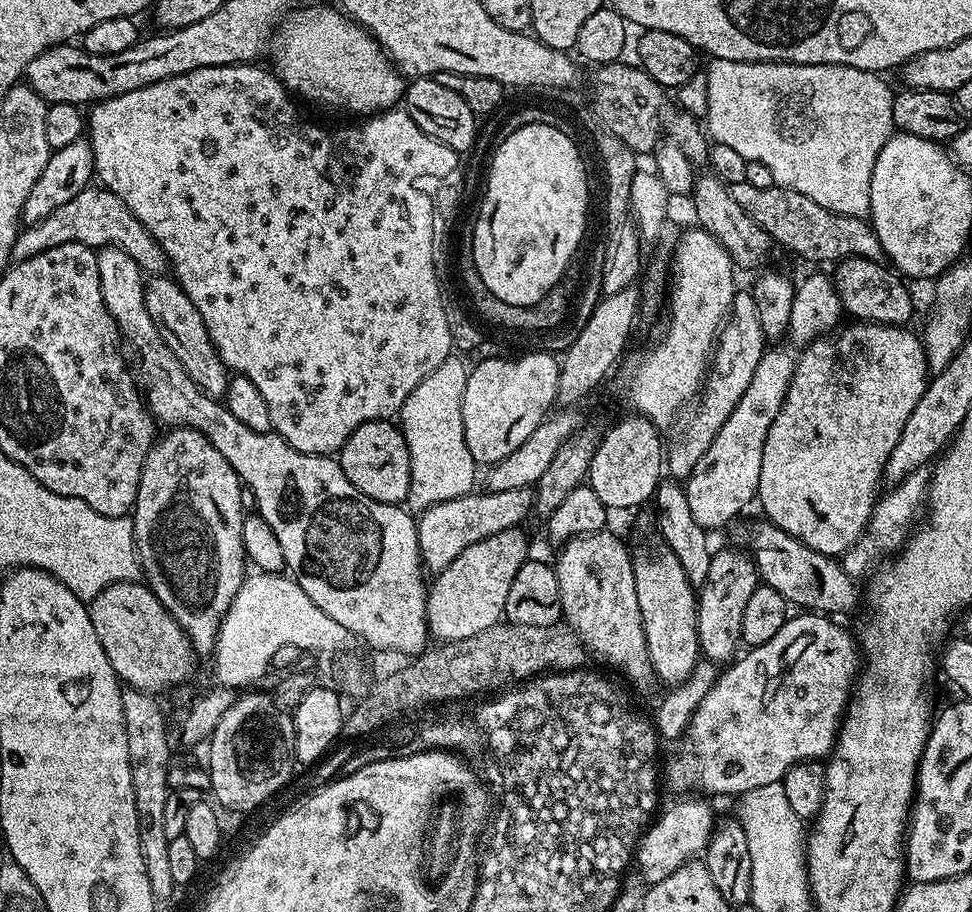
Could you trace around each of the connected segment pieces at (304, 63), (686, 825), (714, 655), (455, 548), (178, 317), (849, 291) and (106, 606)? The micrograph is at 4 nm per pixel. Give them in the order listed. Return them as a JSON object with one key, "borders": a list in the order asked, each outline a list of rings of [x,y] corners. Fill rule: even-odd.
{"borders":[[[[329,6],[329,8],[297,7],[279,21],[270,44],[273,64],[271,67],[289,93],[295,94],[301,101],[302,99],[313,100],[314,103],[321,104],[324,108],[333,108],[336,112],[364,112],[363,114],[392,110],[401,103],[406,80],[400,69],[393,64],[388,53],[361,24],[345,16],[335,6]]],[[[692,798],[677,799],[680,801],[673,808],[668,808],[665,812],[663,809],[637,844],[634,864],[635,867],[640,867],[637,868],[638,875],[642,877],[645,885],[651,886],[662,882],[662,878],[670,878],[670,874],[674,874],[678,866],[699,857],[708,846],[714,827],[712,808],[704,800],[688,799]]],[[[724,548],[713,555],[710,574],[706,574],[706,582],[699,589],[697,599],[699,651],[709,661],[724,666],[737,655],[736,647],[742,644],[742,614],[757,586],[756,564],[747,551],[735,552],[732,548]]],[[[532,488],[518,490],[502,490],[501,492],[481,491],[481,496],[469,494],[459,496],[450,502],[438,502],[434,506],[423,509],[416,520],[418,530],[418,546],[420,559],[429,573],[441,572],[466,546],[474,546],[482,538],[490,538],[490,534],[498,534],[507,528],[523,525],[523,520],[533,511],[534,492]]],[[[167,275],[148,276],[144,281],[144,305],[159,336],[178,362],[181,362],[187,376],[209,396],[223,397],[227,393],[230,379],[227,368],[209,338],[209,331],[206,330],[202,316],[198,314],[198,308],[194,302],[190,302],[190,298],[186,298],[175,279]]],[[[857,256],[841,260],[835,265],[834,283],[841,309],[860,322],[907,325],[907,320],[912,316],[912,296],[903,284],[905,281],[891,267],[883,268],[882,265],[880,260],[867,260]]],[[[127,580],[106,586],[88,604],[90,622],[94,622],[94,634],[98,634],[98,642],[102,642],[102,650],[106,650],[106,658],[110,658],[110,666],[114,666],[116,677],[127,687],[137,688],[143,692],[161,694],[167,688],[176,688],[196,668],[198,653],[192,649],[188,635],[178,626],[178,622],[158,602],[158,598],[147,583]]]]}

